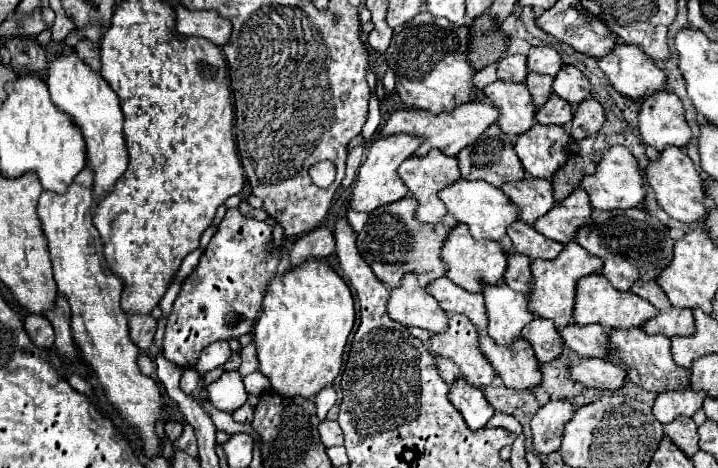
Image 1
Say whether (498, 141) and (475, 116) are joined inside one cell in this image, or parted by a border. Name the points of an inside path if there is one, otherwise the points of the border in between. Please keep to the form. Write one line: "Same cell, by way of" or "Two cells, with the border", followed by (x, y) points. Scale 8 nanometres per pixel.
Two cells, with the border (456, 157), (460, 150), (474, 144), (486, 128), (496, 123)

